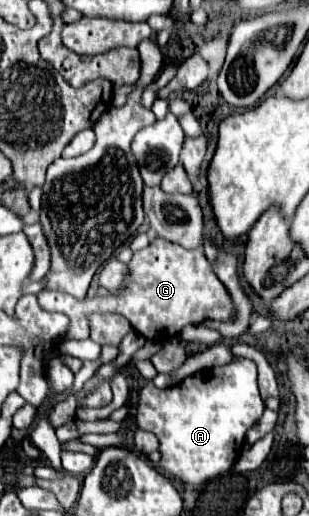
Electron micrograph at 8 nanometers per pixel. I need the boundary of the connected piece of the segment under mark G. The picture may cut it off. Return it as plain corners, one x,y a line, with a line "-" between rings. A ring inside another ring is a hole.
160,237
152,239
148,247
132,255
124,273
124,281
120,283
116,293
110,293
106,297
84,299
84,301
76,301
70,295
58,291
40,291
36,297
38,297
38,305
44,311
64,313
70,319
68,323
70,329
66,329
60,341
86,339
82,333
86,333
88,329
90,313
108,313
108,311
120,313
132,323
132,327
140,335
152,341
172,339
182,331
182,327
198,325
204,319
228,321
234,315
230,295
226,287
220,283
220,279
216,277
216,273
212,271
212,265
204,257
204,251
184,249

